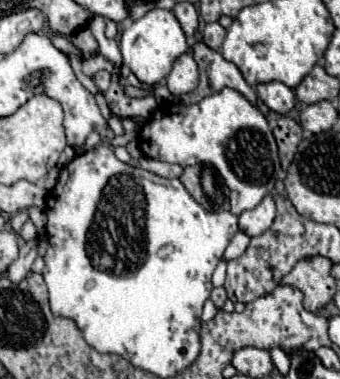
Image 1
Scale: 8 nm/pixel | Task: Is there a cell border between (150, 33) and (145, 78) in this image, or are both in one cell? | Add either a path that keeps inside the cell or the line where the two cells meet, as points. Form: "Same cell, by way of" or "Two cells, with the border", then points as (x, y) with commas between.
Same cell, by way of (163, 53), (147, 78)

